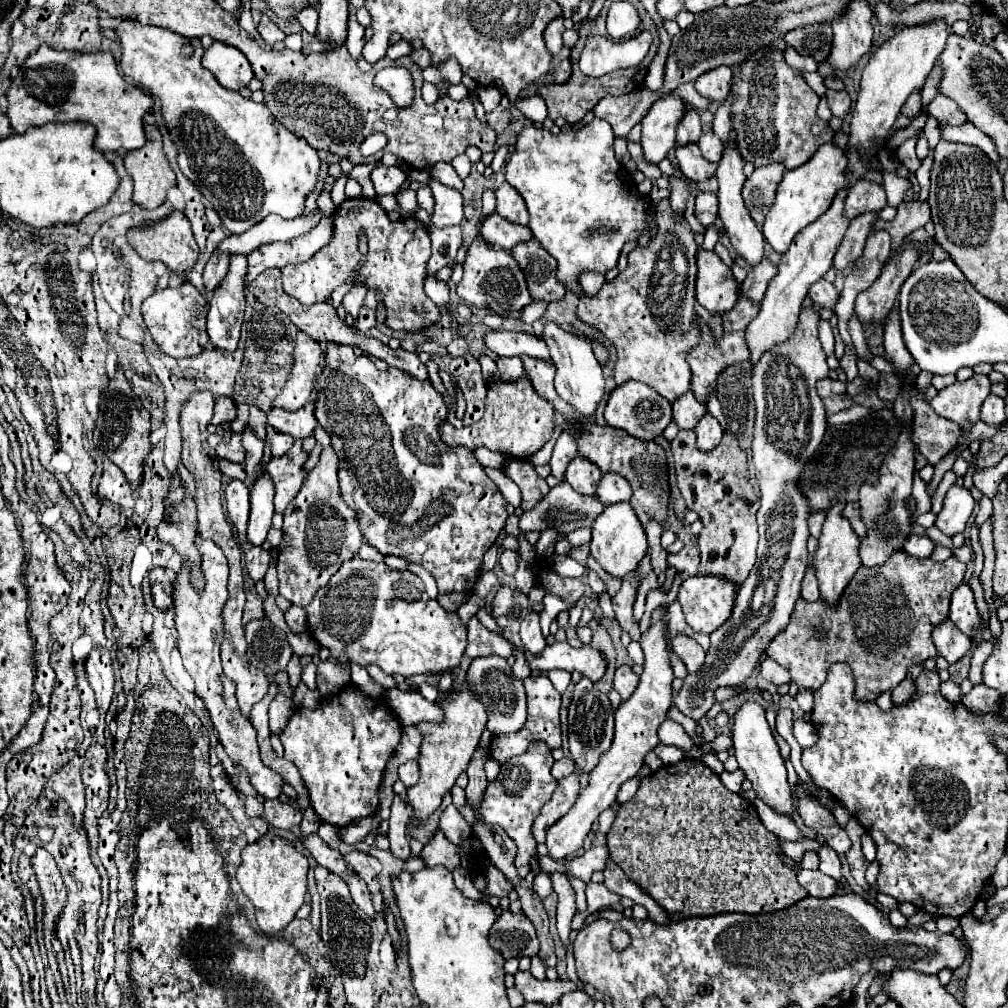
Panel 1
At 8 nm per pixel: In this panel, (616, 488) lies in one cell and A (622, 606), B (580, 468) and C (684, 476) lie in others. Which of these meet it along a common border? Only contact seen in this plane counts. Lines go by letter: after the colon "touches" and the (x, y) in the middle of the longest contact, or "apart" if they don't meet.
A: apart
B: touches (598, 483)
C: apart

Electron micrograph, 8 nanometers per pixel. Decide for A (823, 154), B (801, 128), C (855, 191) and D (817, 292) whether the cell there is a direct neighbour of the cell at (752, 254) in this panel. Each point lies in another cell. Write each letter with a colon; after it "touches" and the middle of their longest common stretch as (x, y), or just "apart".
A: touches (762, 234)
B: touches (737, 147)
C: apart
D: apart

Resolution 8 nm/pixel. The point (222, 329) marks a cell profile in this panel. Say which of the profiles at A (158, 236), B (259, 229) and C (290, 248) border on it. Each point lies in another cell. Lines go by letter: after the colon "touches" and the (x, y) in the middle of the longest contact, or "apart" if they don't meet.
A: apart
B: touches (239, 254)
C: touches (247, 270)

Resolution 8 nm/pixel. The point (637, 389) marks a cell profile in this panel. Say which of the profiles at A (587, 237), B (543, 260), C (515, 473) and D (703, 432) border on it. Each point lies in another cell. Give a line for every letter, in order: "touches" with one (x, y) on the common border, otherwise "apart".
A: apart
B: apart
C: apart
D: apart

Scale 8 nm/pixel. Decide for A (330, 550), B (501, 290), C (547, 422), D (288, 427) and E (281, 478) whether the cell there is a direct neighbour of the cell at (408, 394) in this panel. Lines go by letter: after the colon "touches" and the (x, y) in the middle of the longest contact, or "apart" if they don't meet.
A: touches (342, 496)
B: apart
C: touches (450, 446)
D: touches (315, 415)
E: apart

